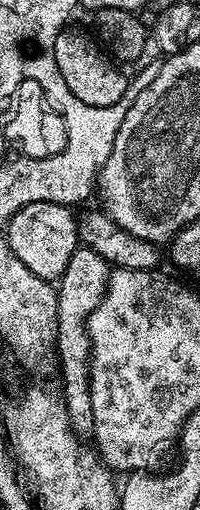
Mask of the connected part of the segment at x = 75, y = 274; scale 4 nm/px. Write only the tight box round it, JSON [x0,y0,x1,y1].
[56,247,111,431]

